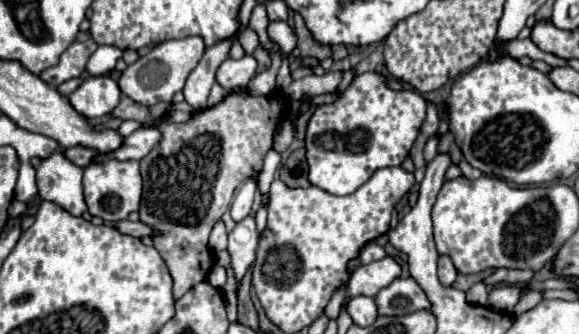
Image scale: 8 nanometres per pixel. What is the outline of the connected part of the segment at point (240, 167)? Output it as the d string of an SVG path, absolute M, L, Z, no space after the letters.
M246 90L228 94L218 106L196 112L186 124L160 124L164 138L156 150L140 160L144 192L140 222L158 230L154 248L164 258L172 280L174 300L206 280L214 266L208 248L212 226L228 210L234 190L248 178L258 178L264 156L272 148L276 124L282 122L288 104L282 94L252 96Z

